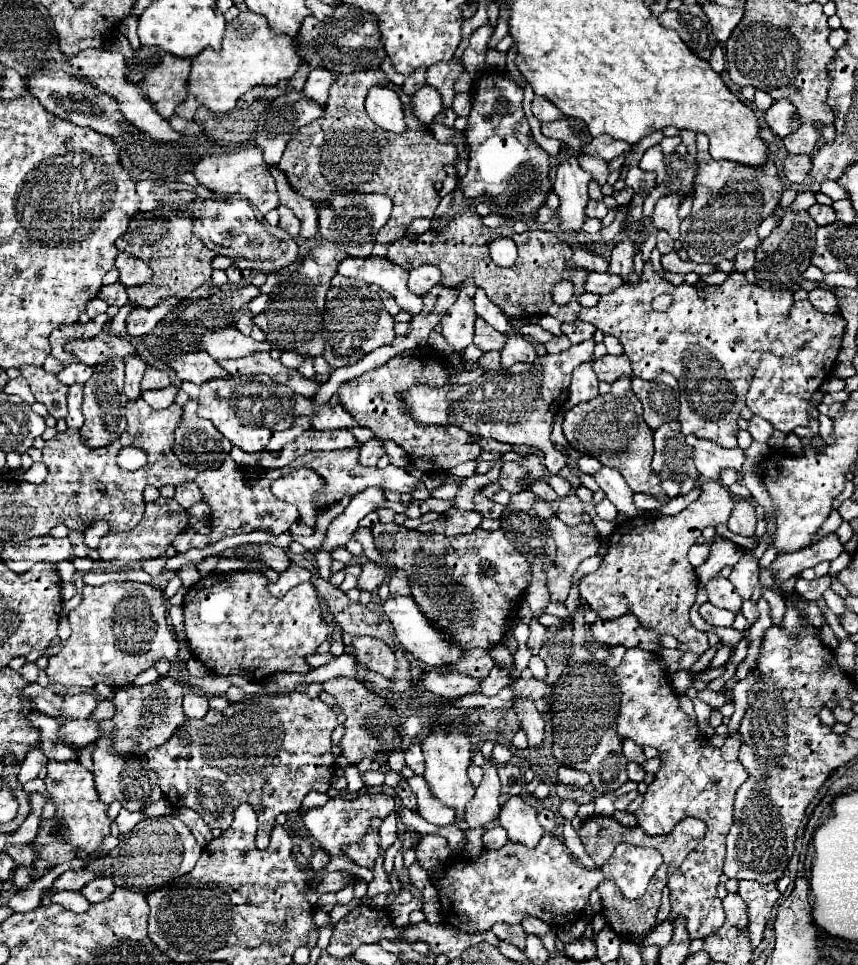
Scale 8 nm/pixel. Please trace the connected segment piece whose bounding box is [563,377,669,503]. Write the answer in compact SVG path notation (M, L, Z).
M619 379L611 385L607 395L599 395L589 403L579 403L571 411L567 411L565 419L565 439L569 445L585 455L599 459L605 467L617 469L633 493L647 493L657 497L661 503L667 503L669 497L663 493L661 483L651 469L653 459L653 431L643 421L641 401L631 391L631 379Z

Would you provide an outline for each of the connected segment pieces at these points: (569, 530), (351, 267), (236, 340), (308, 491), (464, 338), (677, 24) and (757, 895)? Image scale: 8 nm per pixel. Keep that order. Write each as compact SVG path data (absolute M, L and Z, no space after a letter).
M551 517L549 531L551 531L551 537L555 539L555 545L557 545L557 557L555 557L553 565L547 567L547 571L545 571L545 583L549 589L549 599L553 603L563 603L567 599L569 589L571 589L571 575L575 573L575 569L579 567L579 563L583 559L597 555L601 541L599 541L599 533L593 523L579 523L575 527L569 527L563 521L559 521L557 517Z
M345 257L337 271L345 277L363 279L367 283L379 285L383 291L387 291L391 297L397 299L399 307L403 311L409 311L413 317L419 315L423 301L419 295L411 293L407 287L407 275L409 271L395 265L393 261L385 257Z
M225 327L225 329L213 329L207 331L201 337L199 343L199 351L207 351L213 359L221 361L221 359L239 359L239 357L247 357L253 355L255 351L271 351L271 345L267 341L257 343L251 337L245 337L241 331L237 331L235 327Z
M299 469L299 471L293 471L285 477L279 477L271 485L271 491L275 497L297 505L299 513L301 513L301 521L305 525L313 527L315 517L319 513L319 507L315 505L313 497L315 497L315 491L319 487L321 487L321 477L315 471Z
M465 279L459 287L459 299L455 305L447 311L447 315L441 319L443 331L441 335L447 339L447 343L453 349L465 349L473 341L473 323L477 319L473 297L477 291L477 285L473 279Z
M681 5L677 11L665 11L659 15L659 23L667 29L675 29L681 39L689 41L689 49L703 61L711 59L713 49L719 45L703 15L701 5Z
M739 881L741 899L747 903L749 909L749 941L755 949L763 939L763 929L771 917L771 909L781 897L775 883L761 885L757 881Z

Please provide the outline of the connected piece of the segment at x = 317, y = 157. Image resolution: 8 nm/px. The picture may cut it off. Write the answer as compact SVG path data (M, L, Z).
M381 69L357 71L351 75L335 75L331 89L329 89L325 115L321 119L315 119L315 123L301 127L291 137L291 141L285 147L283 157L279 161L279 171L287 173L287 181L291 181L291 187L295 187L297 193L309 197L315 205L325 201L331 193L383 193L383 195L389 195L393 199L393 215L391 215L389 223L381 229L381 233L377 235L377 243L393 243L405 235L405 231L413 219L419 219L419 217L433 219L435 207L439 205L439 199L441 199L439 193L435 191L435 183L443 181L447 177L443 167L455 161L457 147L455 147L455 141L445 141L445 143L437 141L433 137L433 133L429 131L429 127L425 123L421 123L419 119L407 119L407 131L403 135L387 133L381 127L377 127L375 123L369 123L367 113L365 113L365 97L373 85L397 89L397 95L403 95L405 113L411 113L409 105L411 105L413 97L405 95L401 87L387 81L387 77Z

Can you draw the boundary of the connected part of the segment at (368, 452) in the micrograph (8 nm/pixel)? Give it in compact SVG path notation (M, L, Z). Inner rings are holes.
M373 437L371 441L367 441L365 445L361 445L361 457L359 461L363 465L377 465L377 461L385 455L385 447L383 447L383 439Z

